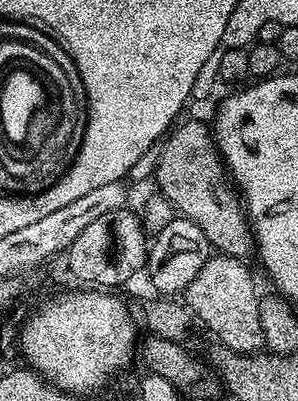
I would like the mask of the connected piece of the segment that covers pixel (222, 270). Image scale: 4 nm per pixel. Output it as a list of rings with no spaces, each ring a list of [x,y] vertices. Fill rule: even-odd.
[[[210,256],[183,294],[190,314],[196,320],[198,317],[221,340],[218,342],[233,353],[255,353],[265,344],[259,323],[259,292],[252,271],[245,264],[235,257]]]

